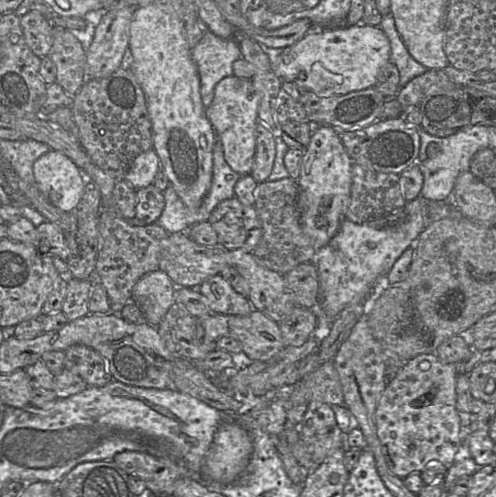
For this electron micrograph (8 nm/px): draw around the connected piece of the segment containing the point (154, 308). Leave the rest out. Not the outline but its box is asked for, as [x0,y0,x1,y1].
[131,270,175,327]

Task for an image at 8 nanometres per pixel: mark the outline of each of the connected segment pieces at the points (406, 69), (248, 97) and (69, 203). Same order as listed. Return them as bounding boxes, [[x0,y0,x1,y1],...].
[[379,13,428,88],[205,75,259,175],[33,149,87,212]]

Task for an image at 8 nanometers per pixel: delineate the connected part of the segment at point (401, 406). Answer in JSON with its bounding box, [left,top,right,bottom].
[375,353,464,479]

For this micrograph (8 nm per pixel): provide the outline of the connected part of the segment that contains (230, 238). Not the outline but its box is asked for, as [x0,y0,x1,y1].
[208,197,262,252]

